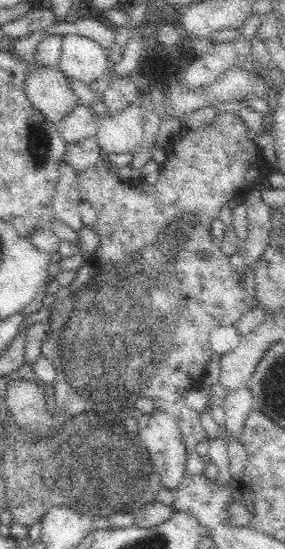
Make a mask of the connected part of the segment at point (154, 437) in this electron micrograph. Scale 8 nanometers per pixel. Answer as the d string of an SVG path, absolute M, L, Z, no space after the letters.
M157 410L151 415L140 414L137 420L137 438L143 442L143 446L145 446L147 453L150 455L154 471L159 476L163 487L175 495L175 492L187 474L190 476L204 476L207 465L205 464L205 460L199 457L199 454L195 450L188 451L186 449L183 436L175 419L165 414L165 412Z

